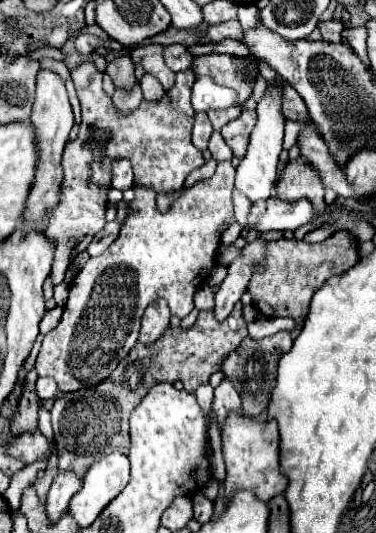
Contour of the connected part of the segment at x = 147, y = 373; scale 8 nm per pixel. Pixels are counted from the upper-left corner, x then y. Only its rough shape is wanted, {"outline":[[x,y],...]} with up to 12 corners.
{"outline":[[242,303],[136,343],[96,387],[54,401],[60,471],[130,447],[156,383],[208,383],[246,339]]}

